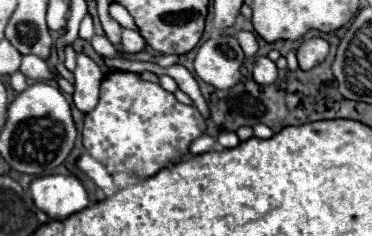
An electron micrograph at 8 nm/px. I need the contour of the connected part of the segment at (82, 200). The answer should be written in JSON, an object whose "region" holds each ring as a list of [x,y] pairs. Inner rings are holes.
{"region":[[[41,176],[29,186],[33,202],[51,220],[63,220],[83,208],[87,208],[89,198],[83,184],[75,176]]]}

